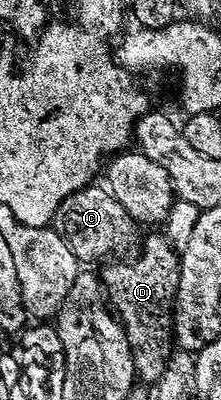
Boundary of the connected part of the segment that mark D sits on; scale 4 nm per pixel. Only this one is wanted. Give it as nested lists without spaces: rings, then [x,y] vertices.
[[[158,234],[158,236],[148,235],[141,241],[141,249],[137,255],[133,257],[129,262],[110,262],[105,265],[106,269],[101,269],[100,275],[102,278],[102,287],[106,290],[108,297],[108,303],[115,316],[118,317],[122,322],[122,329],[126,332],[126,337],[130,343],[130,353],[134,355],[134,370],[139,381],[150,380],[150,382],[157,382],[158,379],[164,374],[166,369],[166,363],[170,360],[172,355],[172,313],[174,311],[174,297],[178,295],[178,283],[180,282],[180,270],[182,265],[180,263],[180,252],[179,249],[175,248],[169,240],[166,239],[165,235]]]

